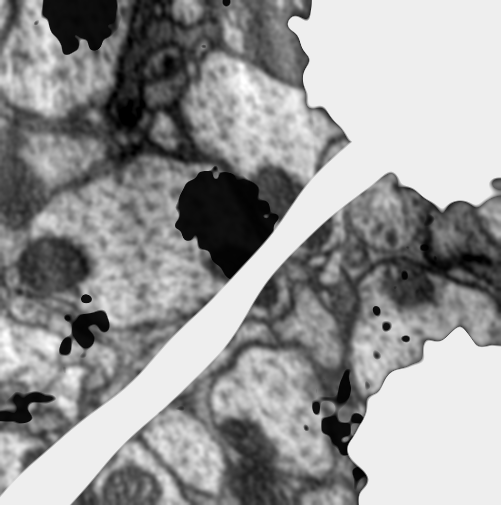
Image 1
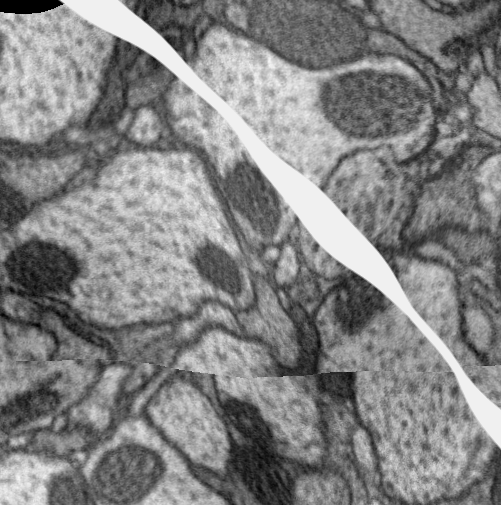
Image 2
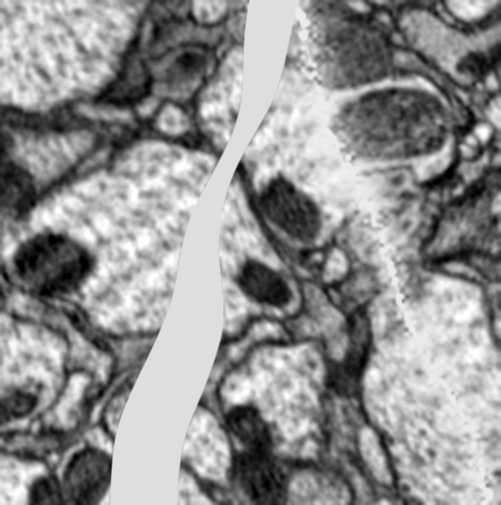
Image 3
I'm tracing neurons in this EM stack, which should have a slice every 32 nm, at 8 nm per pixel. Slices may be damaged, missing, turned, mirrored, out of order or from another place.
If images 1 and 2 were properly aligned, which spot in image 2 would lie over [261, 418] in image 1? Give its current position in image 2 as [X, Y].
[258, 402]

